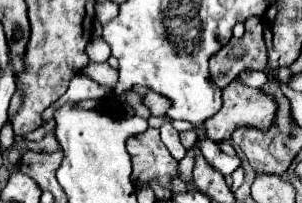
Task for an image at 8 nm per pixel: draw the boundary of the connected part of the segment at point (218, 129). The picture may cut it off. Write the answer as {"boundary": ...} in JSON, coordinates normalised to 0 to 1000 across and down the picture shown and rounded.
{"boundary":[[[778,384],[745,443],[738,443],[738,532],[679,591],[672,611],[672,640],[679,640],[679,670],[705,700],[732,700],[732,690],[758,690],[765,660],[785,640],[785,631],[805,631],[805,621],[825,621],[825,631],[851,631],[851,640],[891,640],[897,611],[911,601],[924,562],[924,512],[917,512],[917,483],[884,463],[871,433],[831,433],[805,404],[791,404],[791,384]]]}

